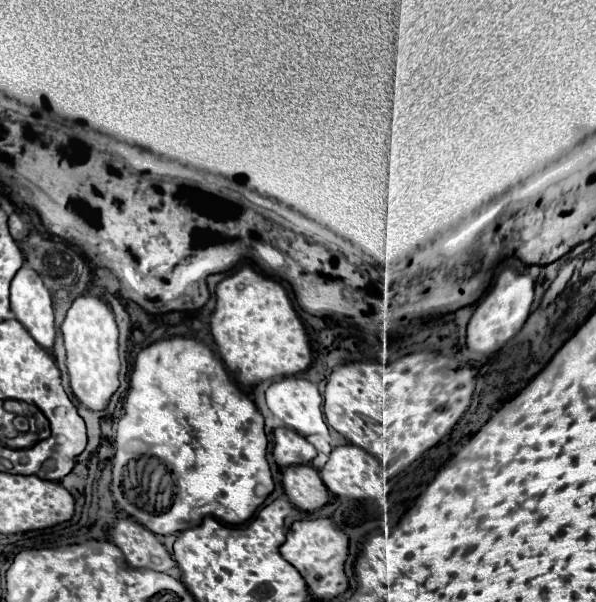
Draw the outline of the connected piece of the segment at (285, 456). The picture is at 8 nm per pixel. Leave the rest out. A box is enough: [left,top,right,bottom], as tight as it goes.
[273,427,317,467]

